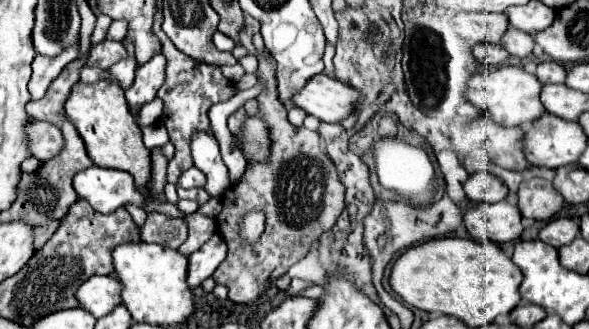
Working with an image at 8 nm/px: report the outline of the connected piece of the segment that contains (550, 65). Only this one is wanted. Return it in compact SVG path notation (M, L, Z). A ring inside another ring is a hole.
M545 60L537 66L535 76L541 80L541 84L563 84L567 70L553 60Z

